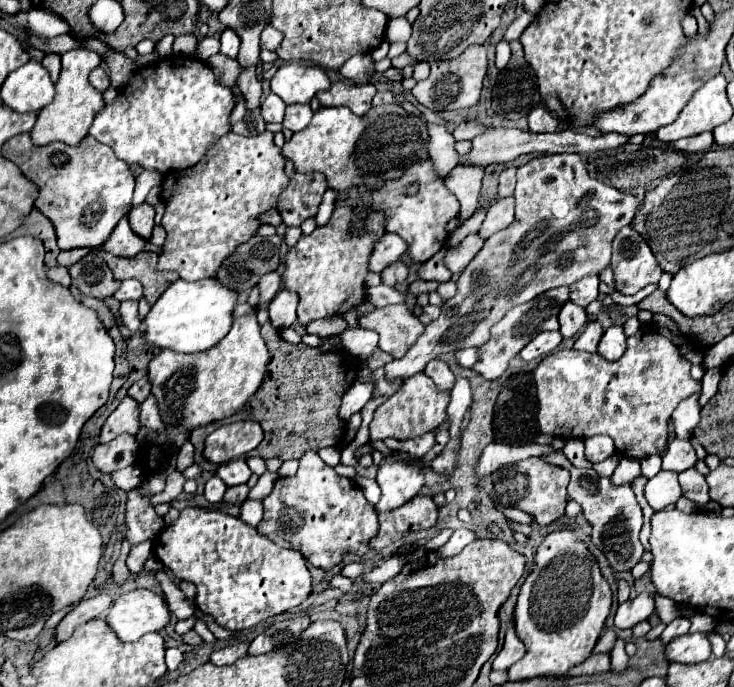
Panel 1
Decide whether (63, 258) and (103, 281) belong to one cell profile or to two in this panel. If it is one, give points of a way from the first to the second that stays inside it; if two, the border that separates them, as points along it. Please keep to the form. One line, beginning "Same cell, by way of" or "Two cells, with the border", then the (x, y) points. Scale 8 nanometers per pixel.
Two cells, with the border (68, 269), (73, 264), (79, 262), (79, 260), (82, 260), (87, 254), (89, 254), (91, 250)

